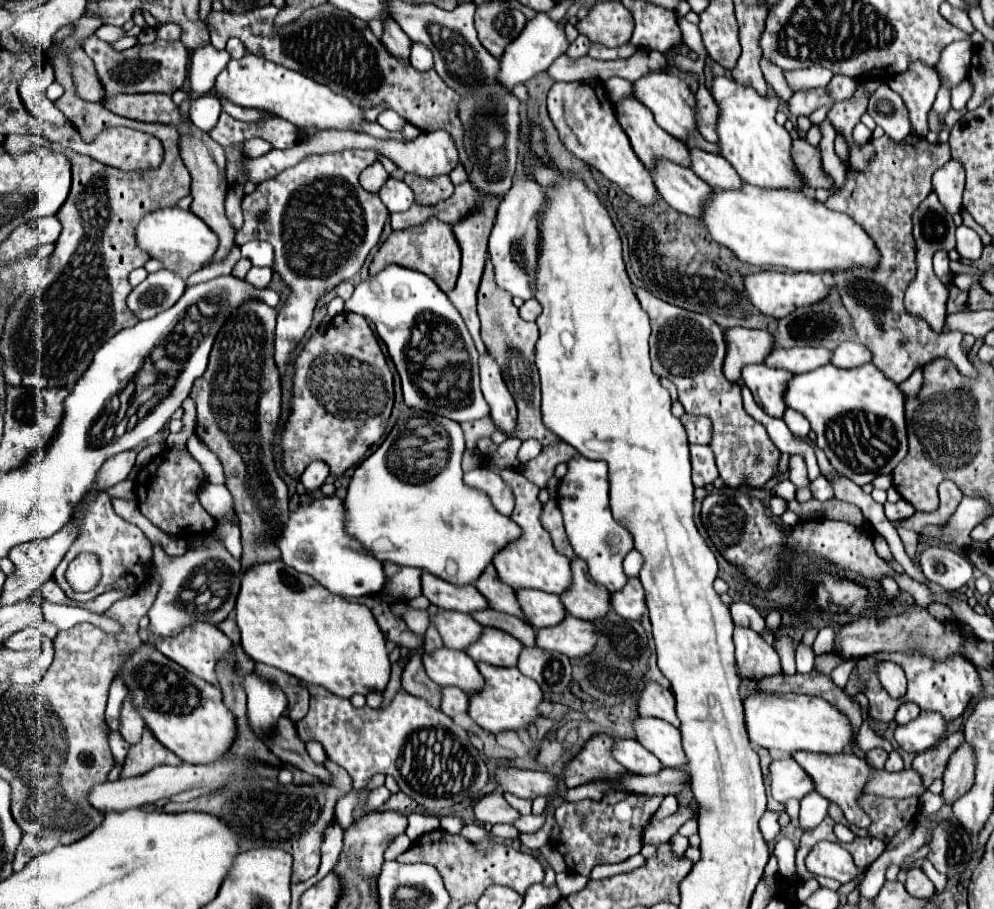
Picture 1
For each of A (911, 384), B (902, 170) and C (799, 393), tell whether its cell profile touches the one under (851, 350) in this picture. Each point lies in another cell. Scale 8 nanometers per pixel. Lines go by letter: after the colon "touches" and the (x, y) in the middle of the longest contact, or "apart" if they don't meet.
A: apart
B: touches (866, 347)
C: touches (849, 367)

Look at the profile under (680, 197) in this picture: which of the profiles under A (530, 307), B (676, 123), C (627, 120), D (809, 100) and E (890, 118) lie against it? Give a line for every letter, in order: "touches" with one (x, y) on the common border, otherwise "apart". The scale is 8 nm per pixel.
A: apart
B: apart
C: touches (670, 161)
D: apart
E: apart

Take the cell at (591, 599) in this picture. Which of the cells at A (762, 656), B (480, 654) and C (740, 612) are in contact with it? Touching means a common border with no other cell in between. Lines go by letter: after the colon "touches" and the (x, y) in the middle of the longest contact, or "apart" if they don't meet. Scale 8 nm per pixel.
A: apart
B: apart
C: apart

